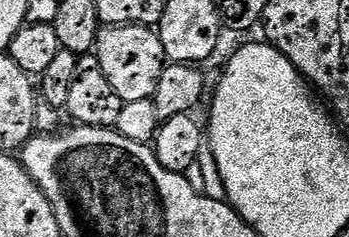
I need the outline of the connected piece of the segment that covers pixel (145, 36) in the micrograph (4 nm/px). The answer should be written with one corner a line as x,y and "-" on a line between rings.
142,25
101,26
96,34
94,54
102,73
106,75
111,88
122,103
150,99
158,89
158,81
166,66
166,56
159,30

